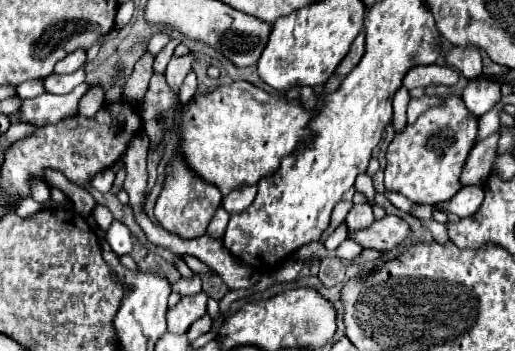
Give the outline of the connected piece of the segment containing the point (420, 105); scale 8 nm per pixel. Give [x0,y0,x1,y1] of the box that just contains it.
[408,97,442,123]

